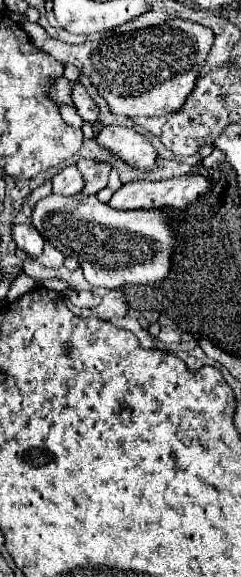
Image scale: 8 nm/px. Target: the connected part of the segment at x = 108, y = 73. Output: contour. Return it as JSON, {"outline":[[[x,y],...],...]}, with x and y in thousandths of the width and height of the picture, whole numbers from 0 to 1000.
{"outline":[[[755,31],[689,35],[656,45],[556,55],[440,52],[340,76],[282,76],[207,66],[207,59],[166,42],[133,42],[116,35],[91,35],[83,42],[124,62],[141,83],[199,90],[249,107],[307,107],[307,114],[324,114],[332,125],[365,132],[382,149],[448,177],[456,191],[539,205],[680,201],[730,194],[805,156],[805,135],[822,135],[888,76],[888,55],[871,49]]]}

